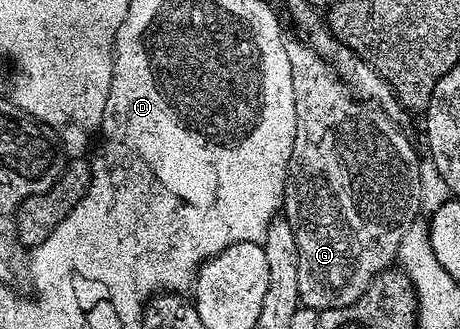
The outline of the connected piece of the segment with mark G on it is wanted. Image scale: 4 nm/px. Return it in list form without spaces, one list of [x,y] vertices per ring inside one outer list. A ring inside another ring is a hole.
[[[303,41],[288,42],[288,55],[292,65],[294,80],[294,108],[296,109],[296,135],[294,148],[288,161],[288,177],[284,179],[284,190],[288,194],[288,204],[282,209],[283,217],[287,218],[290,228],[294,228],[294,240],[298,240],[298,296],[300,306],[308,306],[317,312],[333,310],[354,304],[370,288],[370,284],[384,270],[389,269],[397,261],[402,244],[402,236],[412,226],[408,220],[408,210],[412,210],[412,202],[416,201],[416,193],[422,190],[420,183],[420,158],[412,147],[412,142],[399,130],[397,123],[386,112],[375,104],[369,104],[359,97],[353,96],[345,86],[336,69],[327,58],[321,56],[311,44]]]

